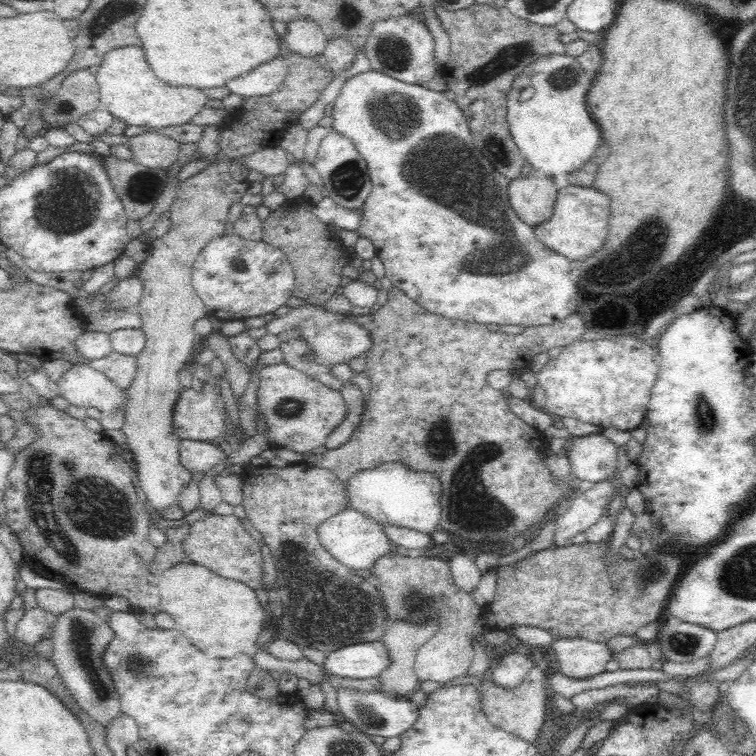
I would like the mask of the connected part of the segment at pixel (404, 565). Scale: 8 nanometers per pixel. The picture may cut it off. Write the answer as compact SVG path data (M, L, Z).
M386 554L376 560L374 584L382 592L386 602L386 612L390 620L408 620L408 622L426 622L430 616L438 616L440 632L420 646L416 654L416 676L418 680L434 680L438 684L448 684L460 676L468 676L468 670L474 660L474 650L470 646L472 638L482 638L484 628L484 608L476 606L468 592L460 590L454 580L446 560L434 556L426 558L422 554Z

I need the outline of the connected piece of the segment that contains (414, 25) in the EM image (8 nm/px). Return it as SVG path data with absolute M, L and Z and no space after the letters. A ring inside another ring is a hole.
M408 16L394 18L394 20L382 20L372 26L370 38L364 44L364 56L370 60L372 70L378 70L386 76L392 76L394 80L402 80L406 84L422 84L432 80L438 74L434 52L436 44L430 34L430 30L422 22L414 22Z

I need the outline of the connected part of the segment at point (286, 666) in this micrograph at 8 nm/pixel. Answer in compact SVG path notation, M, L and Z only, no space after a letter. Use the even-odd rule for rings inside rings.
M256 648L254 650L254 654L252 654L252 658L254 658L254 664L256 664L256 668L258 670L266 670L266 672L272 672L272 670L276 670L276 672L280 672L280 674L294 674L294 678L296 680L300 680L300 678L308 678L314 686L322 680L322 670L316 666L316 664L312 664L308 658L302 658L302 660L296 660L296 662L282 662L282 660L278 660L278 658L274 658L266 648L264 650L260 650L260 648Z

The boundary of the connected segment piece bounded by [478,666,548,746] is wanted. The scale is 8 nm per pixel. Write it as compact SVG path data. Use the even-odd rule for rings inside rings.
M532 668L526 676L526 680L514 688L514 690L504 690L504 688L498 688L490 678L482 680L480 682L480 692L482 692L482 706L484 706L484 712L486 712L486 718L490 724L502 728L504 732L512 734L512 736L518 736L520 740L528 742L528 744L536 744L540 740L540 732L542 732L542 726L546 722L546 690L544 690L544 684L546 684L546 674L542 668Z

